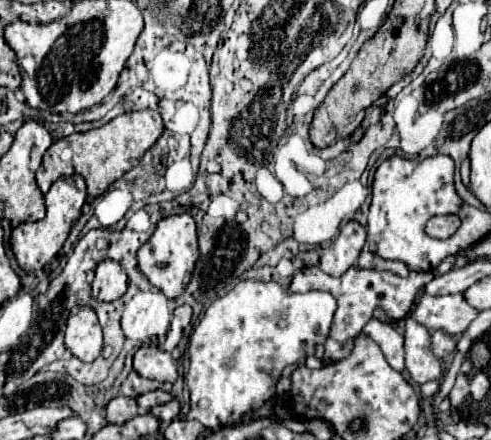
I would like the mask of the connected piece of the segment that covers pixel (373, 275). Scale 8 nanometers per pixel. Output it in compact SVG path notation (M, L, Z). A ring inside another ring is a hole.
M309 266L309 268L301 268L293 276L289 290L291 292L311 292L311 290L329 292L337 300L337 306L339 306L335 316L333 316L333 324L331 324L329 336L333 340L345 342L345 340L357 336L363 330L363 326L371 320L373 310L377 306L381 306L389 318L395 318L395 320L405 318L409 314L413 302L415 302L417 292L431 278L433 278L433 274L425 272L425 270L411 270L409 276L401 278L401 276L389 274L385 270L365 270L365 268L357 268L357 266L349 268L343 276L333 278L333 276L327 276L325 272L321 272L317 266Z

